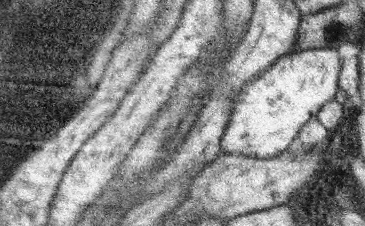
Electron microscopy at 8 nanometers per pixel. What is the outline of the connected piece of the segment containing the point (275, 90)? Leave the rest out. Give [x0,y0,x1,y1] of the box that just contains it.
[221,48,341,159]

